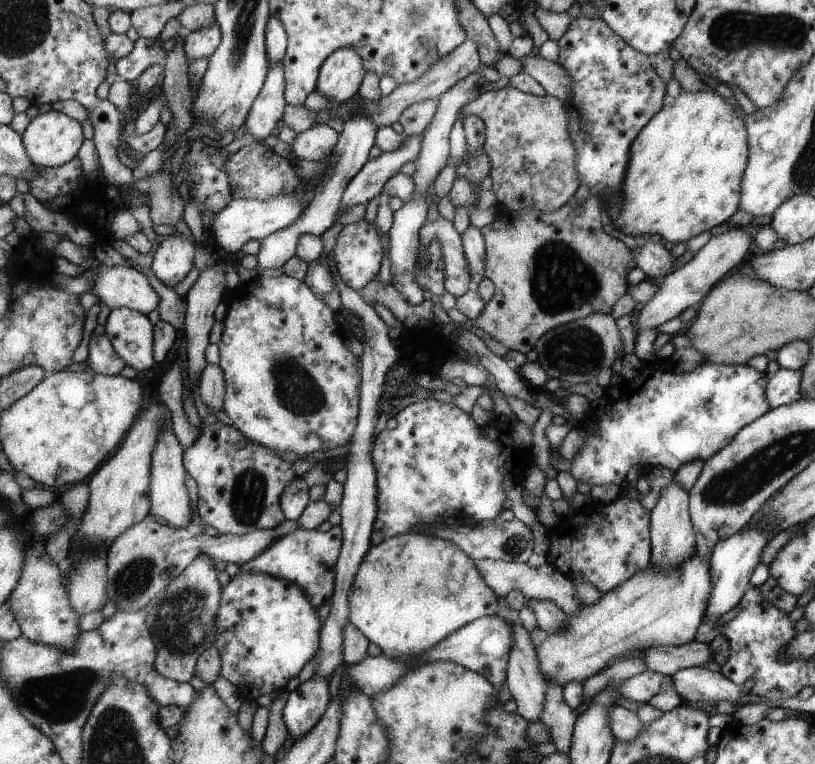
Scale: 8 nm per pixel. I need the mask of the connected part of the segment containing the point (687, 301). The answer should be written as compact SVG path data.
M733 226L718 236L712 236L688 263L665 276L657 295L644 305L636 324L633 325L636 334L645 329L656 329L667 320L678 317L686 308L702 302L710 289L744 260L752 240L748 229L739 226Z

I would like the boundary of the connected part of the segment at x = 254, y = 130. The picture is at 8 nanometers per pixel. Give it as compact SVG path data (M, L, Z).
M283 63L270 65L264 88L253 102L249 116L245 118L247 132L252 134L256 141L263 141L282 126L284 109L287 105L284 91Z

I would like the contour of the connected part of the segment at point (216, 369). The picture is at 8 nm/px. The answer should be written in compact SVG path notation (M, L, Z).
M208 364L202 371L200 384L198 384L202 402L206 404L210 412L223 410L225 399L225 374L221 366Z

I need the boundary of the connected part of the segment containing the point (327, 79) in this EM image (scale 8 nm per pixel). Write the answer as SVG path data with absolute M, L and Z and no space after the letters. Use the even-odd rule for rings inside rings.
M342 47L321 66L316 91L334 102L347 102L358 93L365 74L363 58L354 48Z

